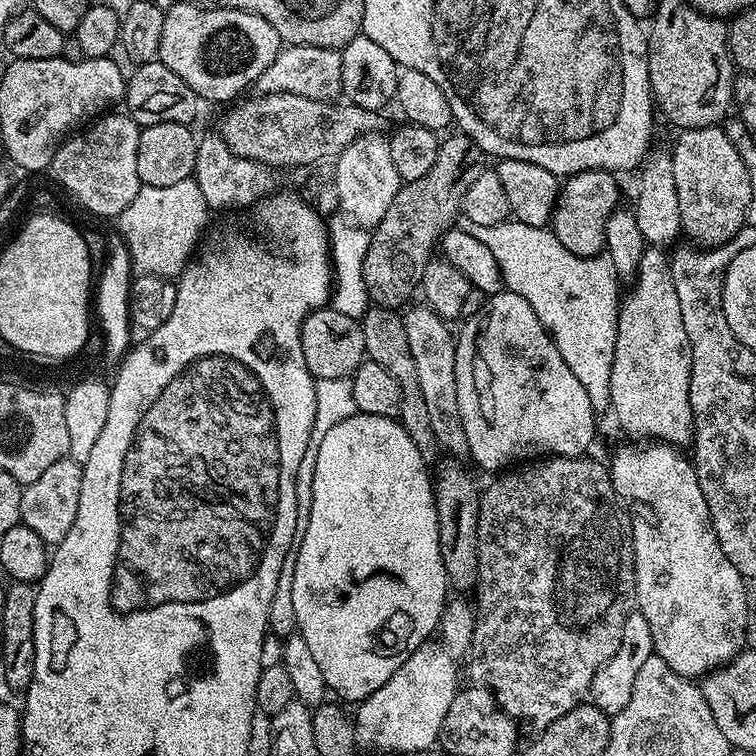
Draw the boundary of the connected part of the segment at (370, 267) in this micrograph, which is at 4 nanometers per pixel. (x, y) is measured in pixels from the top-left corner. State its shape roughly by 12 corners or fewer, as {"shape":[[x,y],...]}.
{"shape":[[459,130],[371,229],[371,303],[400,310],[486,154]]}

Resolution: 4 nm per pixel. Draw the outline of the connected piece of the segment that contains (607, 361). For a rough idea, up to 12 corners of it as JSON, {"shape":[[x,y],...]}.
{"shape":[[458,226],[498,258],[593,409],[610,404],[621,281],[551,227]]}

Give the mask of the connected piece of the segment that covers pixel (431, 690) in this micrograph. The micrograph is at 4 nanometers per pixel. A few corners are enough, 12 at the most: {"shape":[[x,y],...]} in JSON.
{"shape":[[420,644],[359,701],[356,739],[424,752],[458,691],[457,661]]}

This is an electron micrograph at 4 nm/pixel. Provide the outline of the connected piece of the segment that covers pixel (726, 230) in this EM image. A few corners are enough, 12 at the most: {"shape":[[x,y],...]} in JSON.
{"shape":[[723,127],[670,148],[683,235],[705,249],[745,227],[750,174]]}

